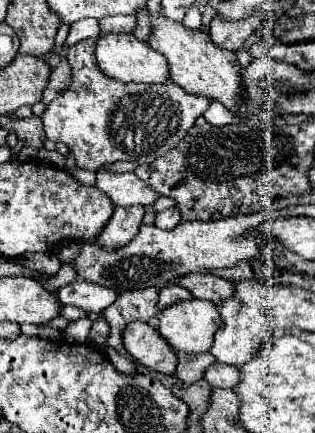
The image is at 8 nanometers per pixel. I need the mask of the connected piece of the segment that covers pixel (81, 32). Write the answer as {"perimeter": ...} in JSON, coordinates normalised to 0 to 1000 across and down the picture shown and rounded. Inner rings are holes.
{"perimeter":[[[302,44],[238,48],[238,58],[225,58],[219,85],[213,85],[213,109],[238,104],[238,95],[263,95],[276,85],[314,85],[314,53]]]}

